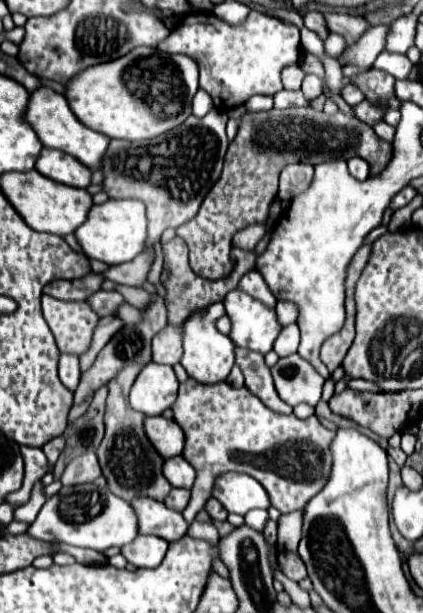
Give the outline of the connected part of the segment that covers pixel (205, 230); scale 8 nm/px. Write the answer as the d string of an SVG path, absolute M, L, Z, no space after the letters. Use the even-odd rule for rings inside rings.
M310 106L288 110L272 108L268 112L250 114L250 118L244 116L242 136L236 136L230 142L220 180L204 198L196 218L176 230L176 236L180 236L188 246L192 270L210 280L218 280L232 271L232 236L250 224L264 224L268 220L268 208L276 198L276 176L284 166L292 162L308 162L316 166L332 158L352 156L368 160L372 176L376 176L392 160L392 144L380 140L368 124L346 116L342 110L328 116L326 112Z

